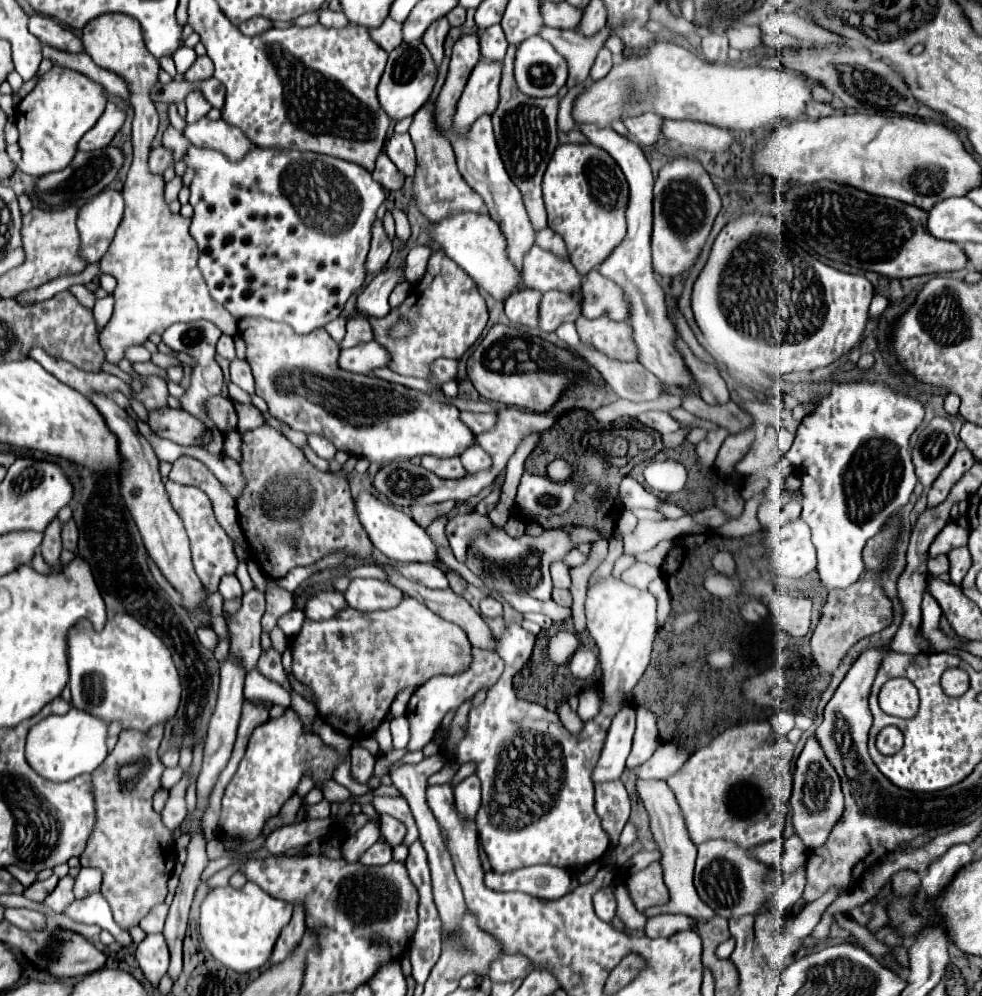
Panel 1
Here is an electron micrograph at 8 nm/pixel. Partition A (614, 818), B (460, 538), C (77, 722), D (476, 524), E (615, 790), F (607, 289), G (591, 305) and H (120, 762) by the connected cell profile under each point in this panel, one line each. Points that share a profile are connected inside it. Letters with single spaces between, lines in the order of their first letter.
A E
B D
C
F G
H

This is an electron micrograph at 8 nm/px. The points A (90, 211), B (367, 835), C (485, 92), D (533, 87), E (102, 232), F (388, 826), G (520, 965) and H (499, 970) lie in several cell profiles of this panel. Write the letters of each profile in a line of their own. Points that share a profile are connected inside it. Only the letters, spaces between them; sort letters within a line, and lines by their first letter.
A E
B
C
D
F
G H

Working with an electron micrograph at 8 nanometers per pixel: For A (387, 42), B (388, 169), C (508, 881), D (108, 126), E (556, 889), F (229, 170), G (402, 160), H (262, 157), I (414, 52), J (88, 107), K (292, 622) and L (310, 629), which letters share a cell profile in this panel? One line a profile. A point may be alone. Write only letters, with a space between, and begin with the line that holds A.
A
B
C E
D
F H
G
I
J
K
L

